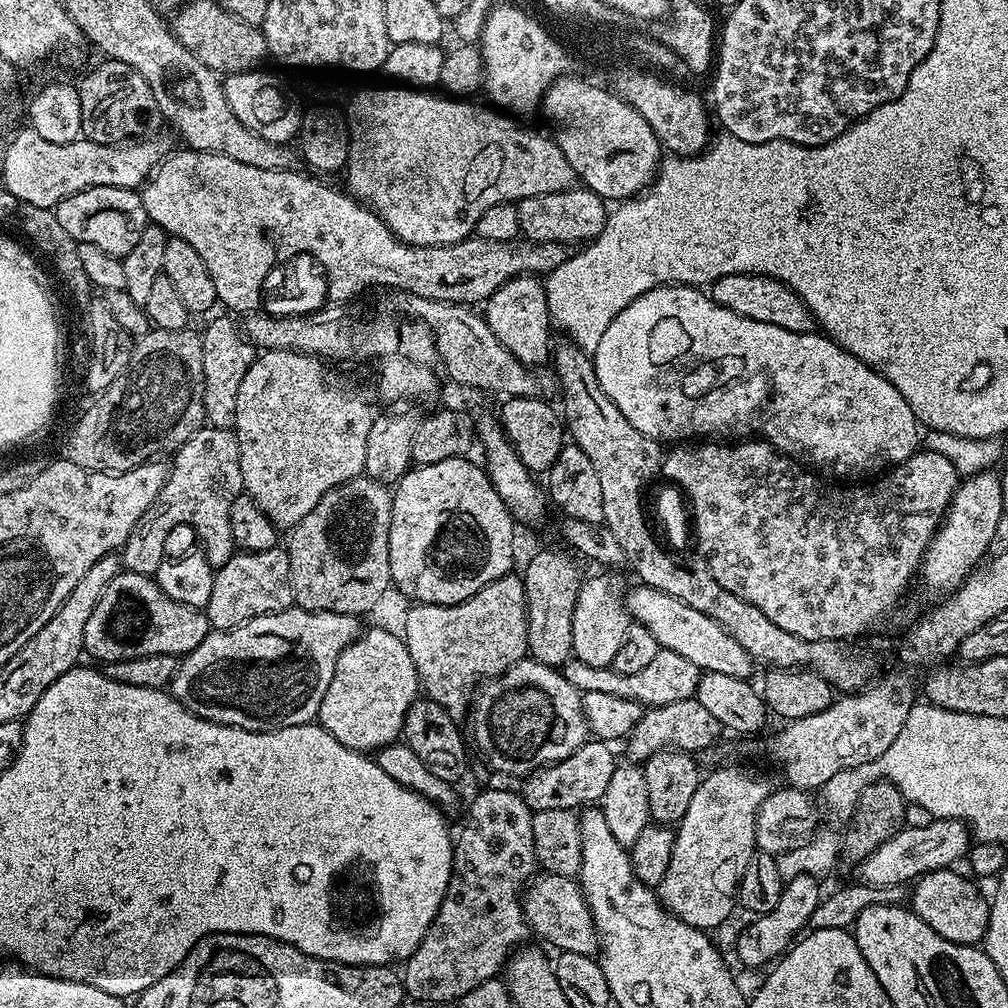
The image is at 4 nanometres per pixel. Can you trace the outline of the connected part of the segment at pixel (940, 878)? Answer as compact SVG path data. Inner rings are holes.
M939 868L936 872L927 872L915 881L910 892L912 911L930 926L930 930L938 930L942 938L959 944L979 945L988 929L988 910L990 900L983 896L964 876L959 876L952 868ZM912 900L912 901L911 901Z

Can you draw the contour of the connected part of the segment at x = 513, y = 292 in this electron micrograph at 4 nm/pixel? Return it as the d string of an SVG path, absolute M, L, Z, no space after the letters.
M519 276L506 282L483 305L482 315L487 320L490 330L494 330L494 338L518 358L518 362L529 366L544 366L550 360L550 344L548 348L548 328L550 317L544 280L539 276Z

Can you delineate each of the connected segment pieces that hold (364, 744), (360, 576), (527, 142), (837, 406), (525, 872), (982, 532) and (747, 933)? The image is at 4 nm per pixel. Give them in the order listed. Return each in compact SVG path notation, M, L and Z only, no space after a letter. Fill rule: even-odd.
M372 628L369 632L367 629L361 631L360 637L346 646L346 650L342 650L338 666L334 666L334 678L330 678L330 686L326 686L326 698L322 698L318 723L334 738L338 738L342 746L353 748L355 752L372 754L401 739L404 719L420 691L414 658L410 658L410 650L403 639L388 628Z
M363 474L355 476L353 480L347 480L338 486L334 486L334 490L326 493L322 498L322 502L318 502L318 506L314 506L314 510L310 510L310 514L306 514L306 518L302 518L302 522L298 522L295 528L291 529L286 536L286 551L290 558L290 582L292 583L292 598L295 607L305 608L307 612L333 612L334 614L350 614L351 616L359 617L363 617L365 615L364 612L370 611L383 598L384 591L390 588L392 584L392 575L390 574L391 517L392 492L389 485L380 484Z
M388 86L392 88L364 88L352 100L352 109L346 115L348 126L348 172L347 191L355 196L357 200L363 202L367 207L379 216L380 221L394 233L396 239L404 244L414 246L446 246L447 244L457 244L469 239L475 233L478 226L478 218L490 210L490 206L495 204L511 204L521 200L531 200L546 194L564 192L567 188L573 187L577 183L576 171L566 162L566 154L556 145L555 139L551 135L543 136L540 132L531 132L528 128L523 128L523 123L517 122L513 117L497 110L495 107L487 106L483 108L480 104L472 104L468 98L453 98L447 94L439 94L432 90L421 90L407 86Z
M662 284L659 288L652 288L649 292L643 292L638 298L634 298L630 306L626 306L622 314L615 316L610 326L606 326L602 342L598 342L594 353L594 363L598 382L602 390L606 390L610 402L614 402L614 406L618 406L622 414L626 414L626 422L630 422L634 430L649 436L651 440L688 442L693 438L727 438L729 441L739 442L745 438L759 438L767 440L785 456L793 457L821 473L829 472L829 474L824 473L829 477L856 476L852 478L867 477L864 476L867 472L883 473L910 458L918 448L918 432L916 436L918 421L914 410L910 410L906 398L902 398L902 394L885 376L841 348L831 336L816 330L810 332L782 330L782 326L770 326L770 322L754 322L754 318L742 318L742 314L734 314L732 310L718 306L718 302L714 302L707 291L696 286Z
M488 788L469 802L468 817L460 833L457 831L454 836L452 873L442 906L438 906L438 914L418 950L402 964L404 990L411 999L413 996L424 1004L459 1002L474 986L499 977L514 950L529 943L530 929L524 917L522 893L538 872L532 813L523 795L508 788Z
M995 471L979 472L961 483L949 500L943 521L924 551L924 559L920 561L918 576L924 579L930 591L951 593L971 575L983 561L980 559L987 554L996 536L996 527L1004 516L1004 508L1006 502L1002 498L1000 477Z
M800 874L786 881L782 890L782 898L774 906L774 910L757 915L753 924L748 924L740 932L736 940L736 956L748 968L760 968L763 964L771 965L792 947L794 941L808 928L810 914L822 899L821 881L815 876Z

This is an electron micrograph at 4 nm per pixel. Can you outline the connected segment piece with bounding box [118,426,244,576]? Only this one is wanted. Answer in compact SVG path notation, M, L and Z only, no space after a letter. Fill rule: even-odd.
M211 426L201 428L181 448L176 449L171 457L168 477L158 498L154 498L154 502L150 502L146 514L142 514L142 518L138 518L134 530L130 530L130 538L126 538L124 547L119 549L121 565L127 571L152 576L166 558L164 543L167 542L168 535L179 524L189 524L200 535L201 545L199 544L199 547L203 551L204 557L210 562L210 566L214 570L226 566L226 562L230 562L230 558L237 551L234 534L230 534L230 505L234 502L234 498L238 498L243 492L242 466L235 431L231 428L213 428Z

